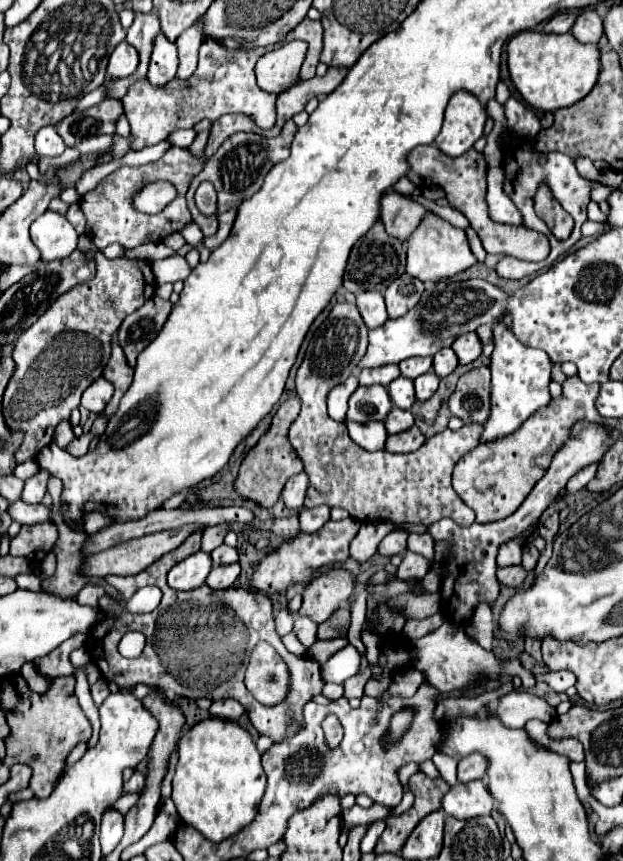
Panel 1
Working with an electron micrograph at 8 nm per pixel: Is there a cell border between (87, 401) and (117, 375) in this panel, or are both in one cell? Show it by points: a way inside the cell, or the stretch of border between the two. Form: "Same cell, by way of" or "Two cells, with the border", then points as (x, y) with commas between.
Two cells, with the border (102, 376), (104, 376), (108, 381), (110, 381), (110, 383), (112, 383), (112, 385), (114, 385), (115, 387), (115, 391), (112, 395), (112, 398)

